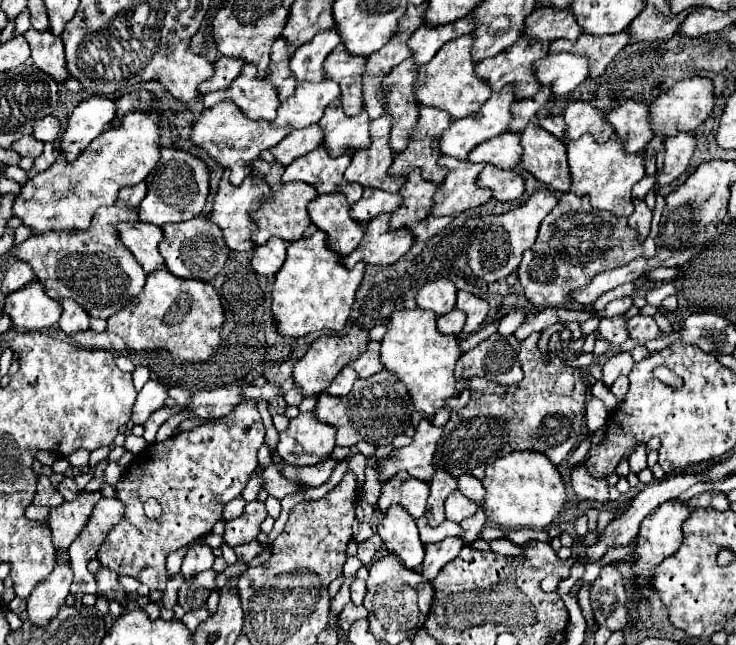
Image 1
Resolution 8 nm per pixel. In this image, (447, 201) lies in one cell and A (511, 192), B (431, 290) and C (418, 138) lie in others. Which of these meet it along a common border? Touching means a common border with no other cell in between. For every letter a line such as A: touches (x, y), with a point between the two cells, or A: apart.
A: touches (484, 186)
B: apart
C: touches (442, 166)

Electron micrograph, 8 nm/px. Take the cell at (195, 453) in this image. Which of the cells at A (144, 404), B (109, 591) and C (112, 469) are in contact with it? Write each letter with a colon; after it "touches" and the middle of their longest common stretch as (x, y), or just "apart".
A: apart
B: touches (109, 568)
C: touches (121, 477)

